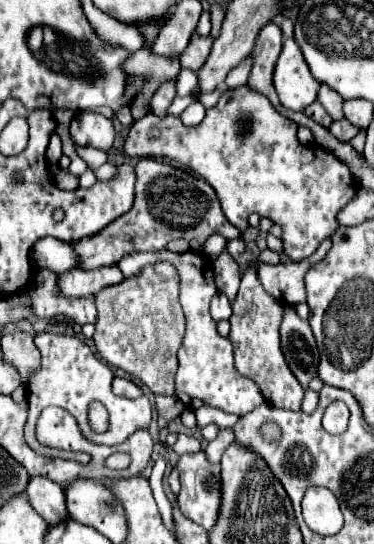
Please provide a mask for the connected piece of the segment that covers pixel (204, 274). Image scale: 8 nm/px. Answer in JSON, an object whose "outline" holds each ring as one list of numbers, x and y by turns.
{"outline":[[161,249,159,253,133,253,123,257,123,261,119,261,119,269,125,277,135,275,143,265,153,263,153,261,163,261,169,259,177,271,179,271,179,279,181,279,181,307,185,313,185,337,183,343,179,347,179,369,177,369,177,377,175,377,175,397,179,401,183,401,187,407,193,401,199,401,199,405,209,405,209,407,217,407,225,413,235,413,235,415,245,415,249,411,253,411,255,407,259,407,265,399,259,391,259,387,243,377,235,365,233,365,233,345,229,339,221,337,217,333,217,325,209,315,209,303,213,299,213,295,217,293,215,281,213,281,213,271,211,265,207,263,207,259,203,259,199,253,195,251,185,251,185,253,175,253,169,249]]}

